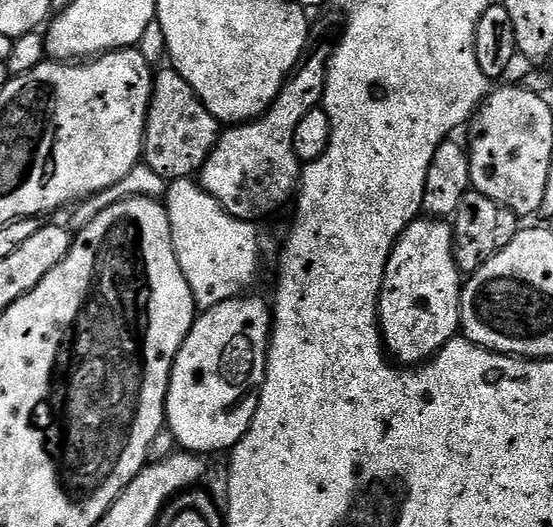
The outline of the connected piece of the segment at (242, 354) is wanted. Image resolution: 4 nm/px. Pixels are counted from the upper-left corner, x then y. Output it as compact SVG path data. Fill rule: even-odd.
M243 294L232 300L209 305L197 317L192 330L184 338L170 371L170 385L166 395L168 432L174 435L179 449L195 454L206 452L229 453L244 438L250 428L254 411L258 408L256 393L266 377L266 351L270 348L272 310L258 296Z

